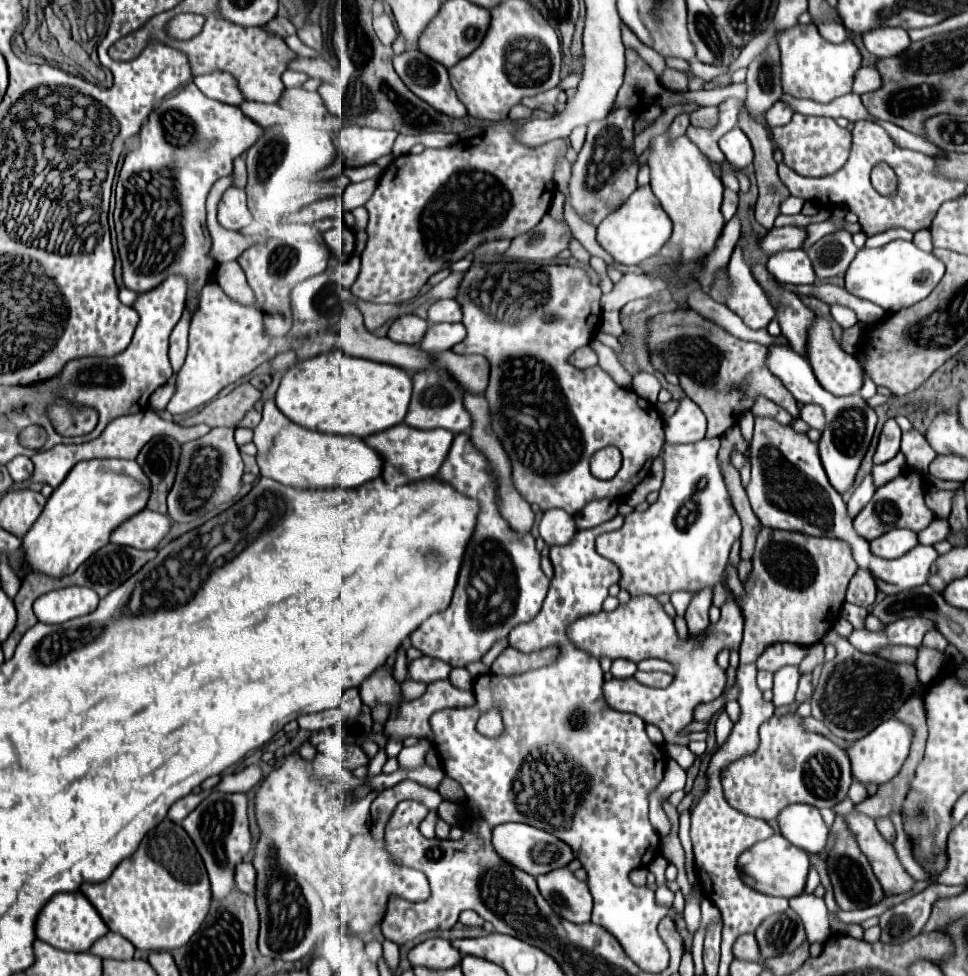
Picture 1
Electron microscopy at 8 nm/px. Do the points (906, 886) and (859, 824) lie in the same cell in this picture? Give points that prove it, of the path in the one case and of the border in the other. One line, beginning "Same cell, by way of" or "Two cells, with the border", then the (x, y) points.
Same cell, by way of (890, 862)

